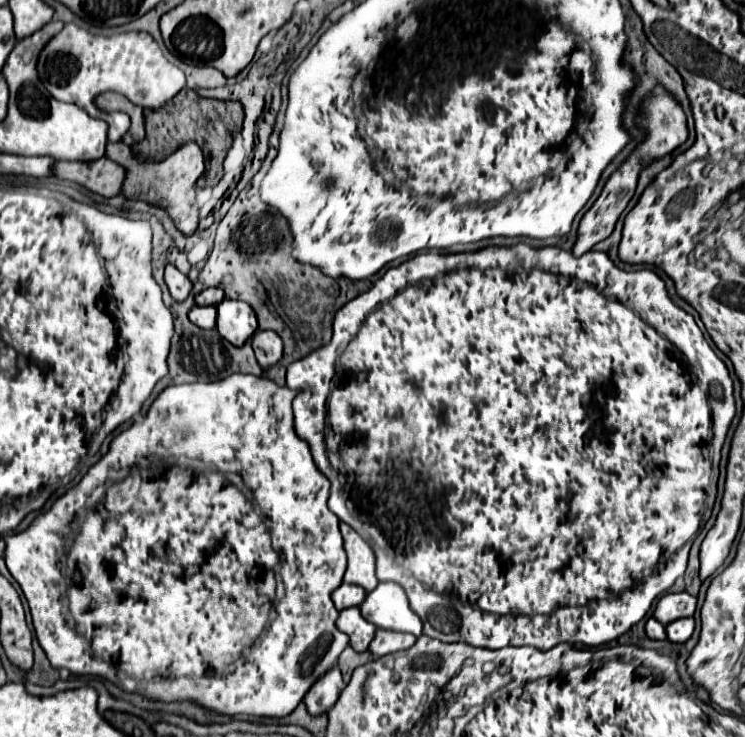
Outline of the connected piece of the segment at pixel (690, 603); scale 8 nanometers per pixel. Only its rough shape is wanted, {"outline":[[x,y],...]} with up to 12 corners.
{"outline":[[685,591],[659,599],[653,617],[661,625],[693,617],[697,599]]}

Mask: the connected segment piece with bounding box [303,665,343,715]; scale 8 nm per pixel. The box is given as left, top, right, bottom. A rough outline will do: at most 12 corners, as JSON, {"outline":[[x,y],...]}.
{"outline":[[335,665],[305,695],[309,715],[325,713],[343,689]]}

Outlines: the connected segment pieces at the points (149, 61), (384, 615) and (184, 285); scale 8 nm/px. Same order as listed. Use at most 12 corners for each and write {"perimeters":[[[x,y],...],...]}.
{"perimeters":[[[69,23],[39,55],[45,89],[109,125],[117,91],[161,109],[185,87],[149,33],[91,35]],[[379,583],[359,605],[381,629],[421,635],[397,583]],[[175,265],[165,267],[165,283],[179,303],[191,293],[191,281]]]}

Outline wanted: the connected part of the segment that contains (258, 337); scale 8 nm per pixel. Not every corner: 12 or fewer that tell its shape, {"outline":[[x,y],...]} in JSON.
{"outline":[[257,331],[251,345],[263,369],[283,355],[273,331]]}

